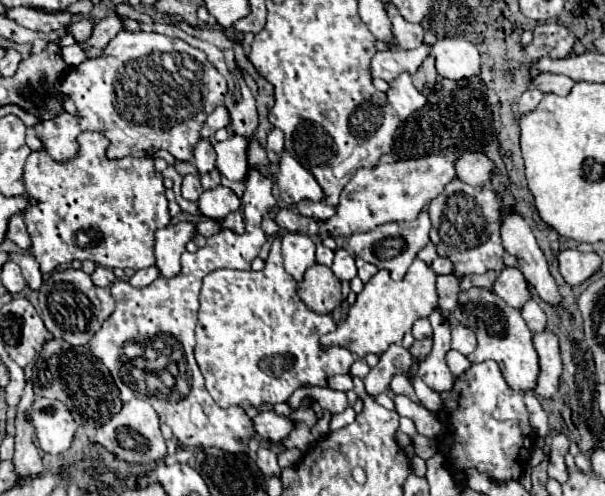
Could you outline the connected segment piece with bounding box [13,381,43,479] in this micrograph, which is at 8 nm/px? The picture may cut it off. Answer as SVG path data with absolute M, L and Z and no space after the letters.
M27 381L25 393L17 405L17 417L15 417L15 469L21 475L21 479L27 479L31 475L43 473L43 461L39 455L39 449L35 447L35 427L31 421L27 421L27 413L35 401L33 381Z

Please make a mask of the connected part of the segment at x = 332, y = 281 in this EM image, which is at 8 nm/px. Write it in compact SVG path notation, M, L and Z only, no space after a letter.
M315 263L297 283L297 295L315 313L331 313L341 303L341 281L329 267Z

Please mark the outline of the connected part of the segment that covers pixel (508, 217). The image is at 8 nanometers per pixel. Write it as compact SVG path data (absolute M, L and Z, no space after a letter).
M505 209L501 233L503 233L505 251L517 257L519 269L525 275L527 283L539 293L543 303L557 307L563 297L559 293L559 287L557 287L553 275L549 273L547 259L545 259L543 251L539 249L533 233L531 233L531 227L525 223L525 219L519 213Z

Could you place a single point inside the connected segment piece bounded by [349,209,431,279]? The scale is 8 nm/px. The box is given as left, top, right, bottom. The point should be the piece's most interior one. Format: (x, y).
(393, 246)

